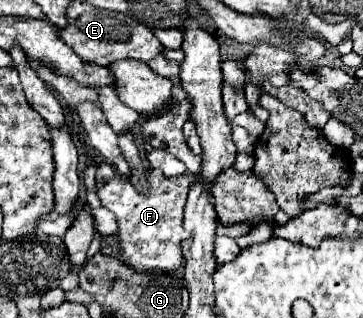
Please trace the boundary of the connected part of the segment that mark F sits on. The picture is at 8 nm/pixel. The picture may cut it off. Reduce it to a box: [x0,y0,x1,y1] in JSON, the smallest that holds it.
[97,163,199,273]

